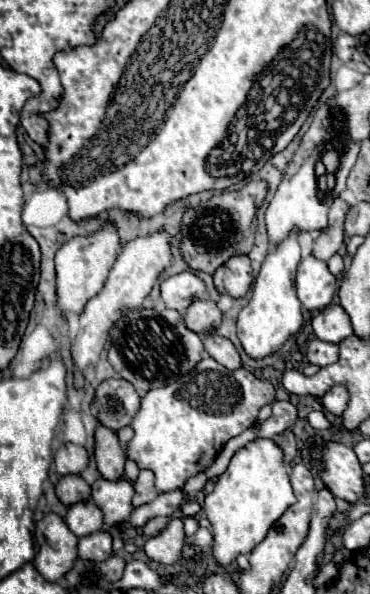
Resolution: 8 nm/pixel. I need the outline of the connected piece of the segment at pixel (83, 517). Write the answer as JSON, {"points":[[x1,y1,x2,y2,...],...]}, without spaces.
{"points":[[77,502,73,506,69,506,67,516,65,516,65,524,69,526,69,530,75,536,89,536,93,532,99,532,103,528,103,514,101,510,91,502]]}

